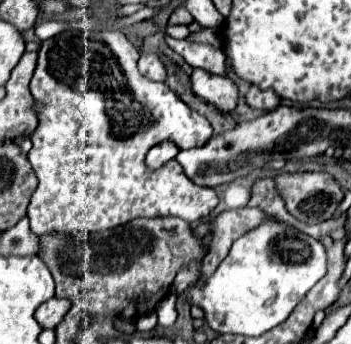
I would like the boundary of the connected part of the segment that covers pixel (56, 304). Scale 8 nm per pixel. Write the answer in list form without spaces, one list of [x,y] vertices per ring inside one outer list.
[[[51,298],[47,302],[43,302],[37,312],[35,312],[35,318],[37,322],[43,326],[43,328],[55,328],[63,316],[67,314],[71,302],[65,302],[65,300],[57,300],[57,298]]]

